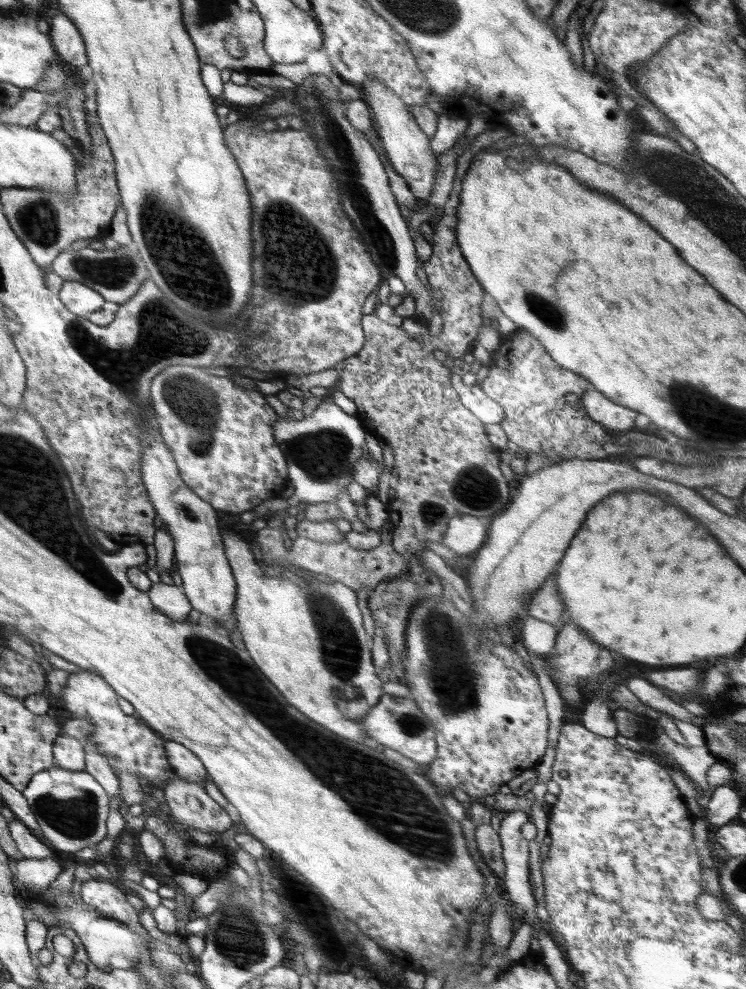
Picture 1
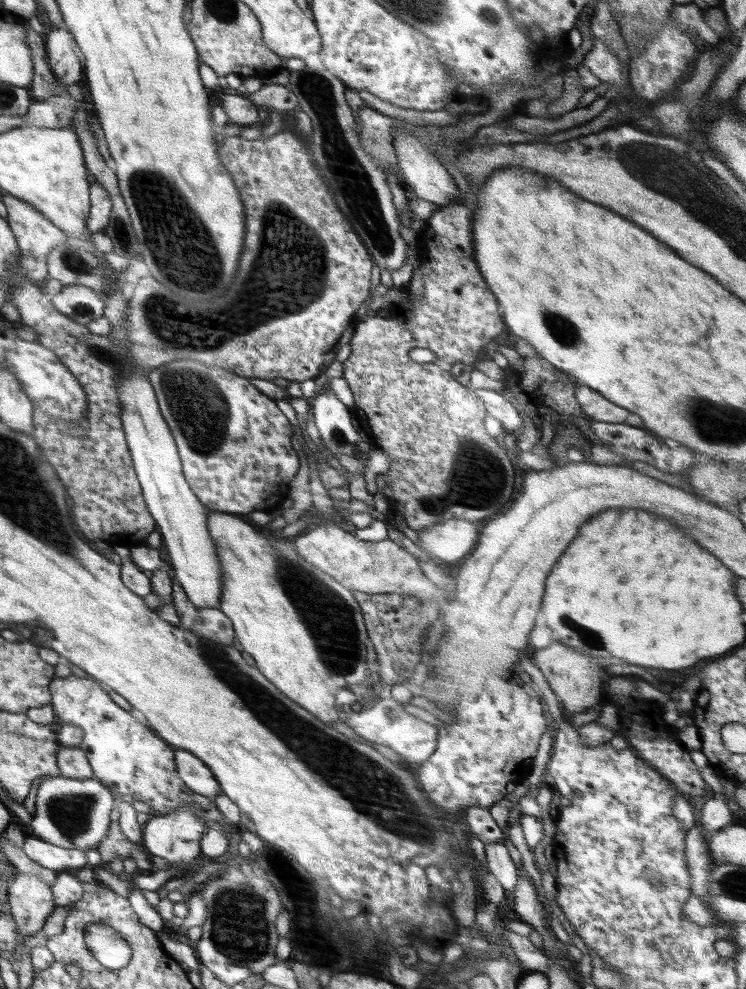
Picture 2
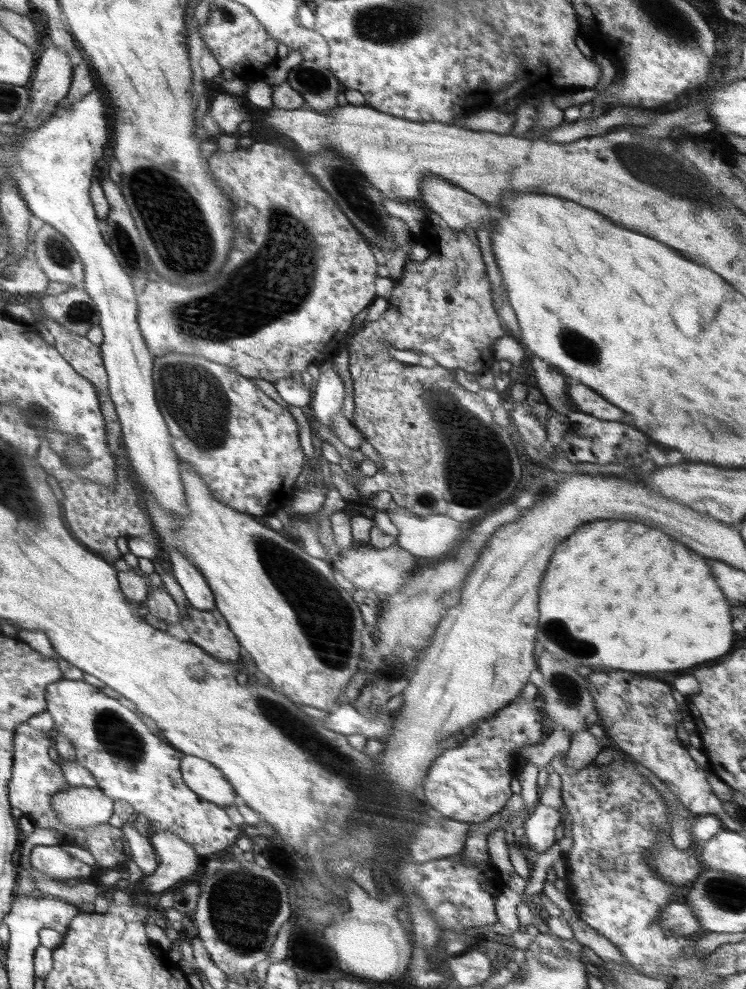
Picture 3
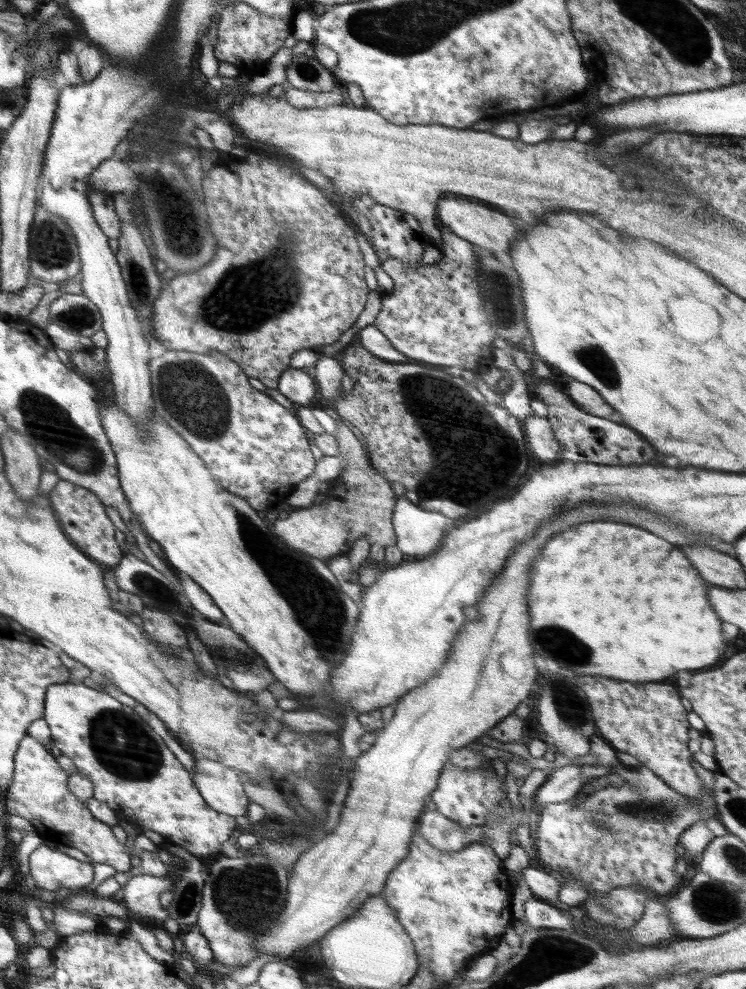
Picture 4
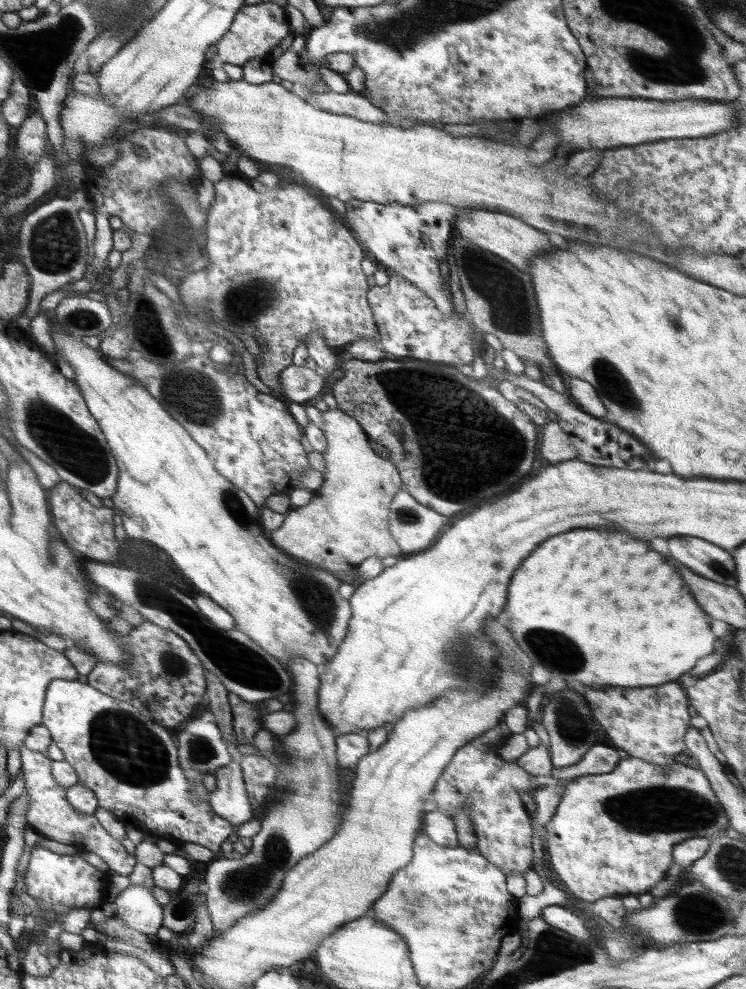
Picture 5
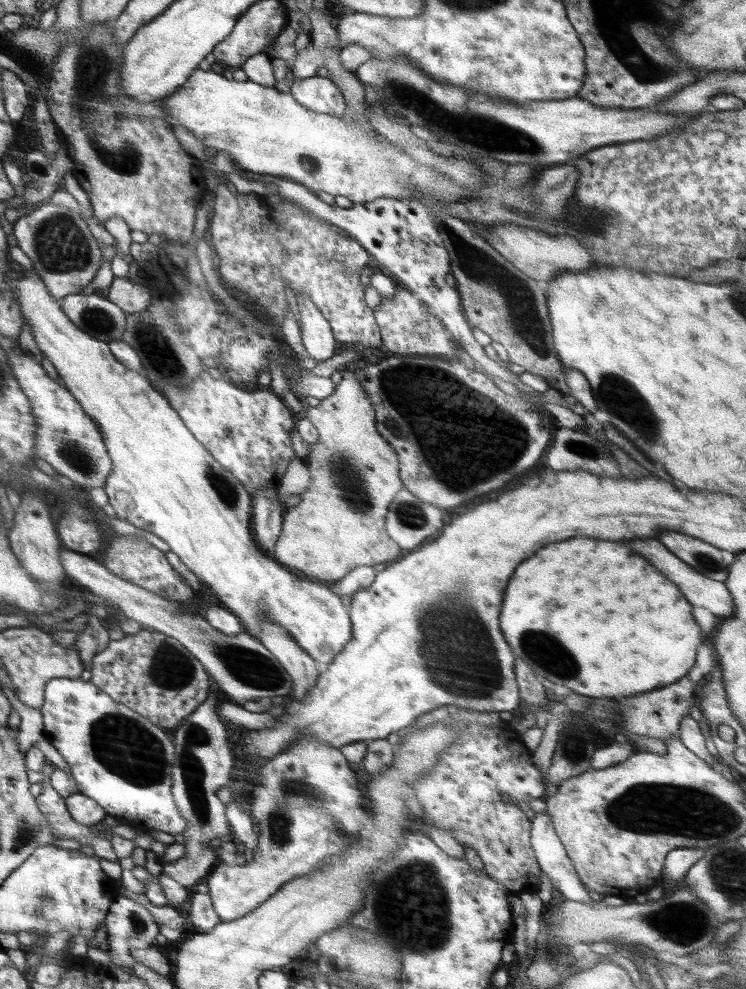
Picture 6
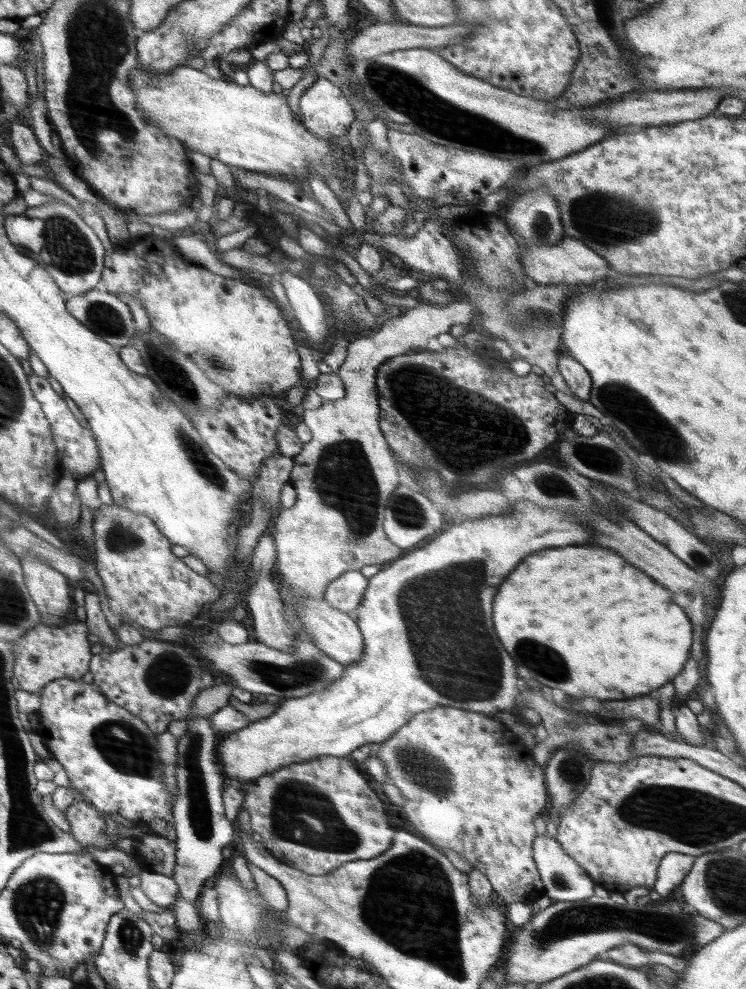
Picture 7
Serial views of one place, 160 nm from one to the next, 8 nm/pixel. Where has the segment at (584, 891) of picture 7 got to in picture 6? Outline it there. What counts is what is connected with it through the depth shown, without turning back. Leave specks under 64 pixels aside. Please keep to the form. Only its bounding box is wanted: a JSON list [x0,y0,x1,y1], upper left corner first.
[531,812,593,903]

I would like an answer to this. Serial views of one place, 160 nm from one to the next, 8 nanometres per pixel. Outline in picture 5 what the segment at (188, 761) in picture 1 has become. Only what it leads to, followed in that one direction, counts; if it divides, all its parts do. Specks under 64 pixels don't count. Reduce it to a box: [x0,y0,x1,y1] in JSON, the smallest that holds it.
[208,760,253,827]

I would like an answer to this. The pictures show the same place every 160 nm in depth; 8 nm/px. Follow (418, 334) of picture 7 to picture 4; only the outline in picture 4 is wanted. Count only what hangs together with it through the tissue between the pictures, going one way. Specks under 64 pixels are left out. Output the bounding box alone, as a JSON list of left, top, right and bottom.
[274,422,398,562]

